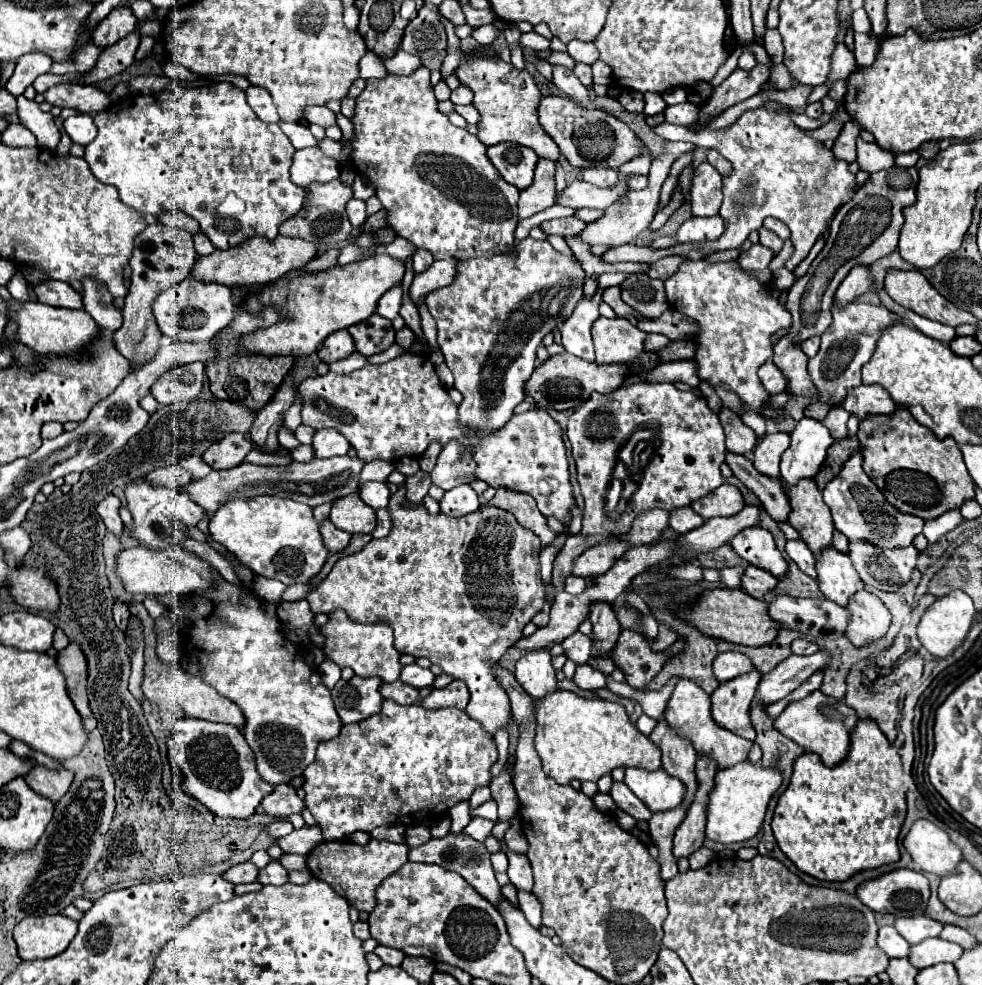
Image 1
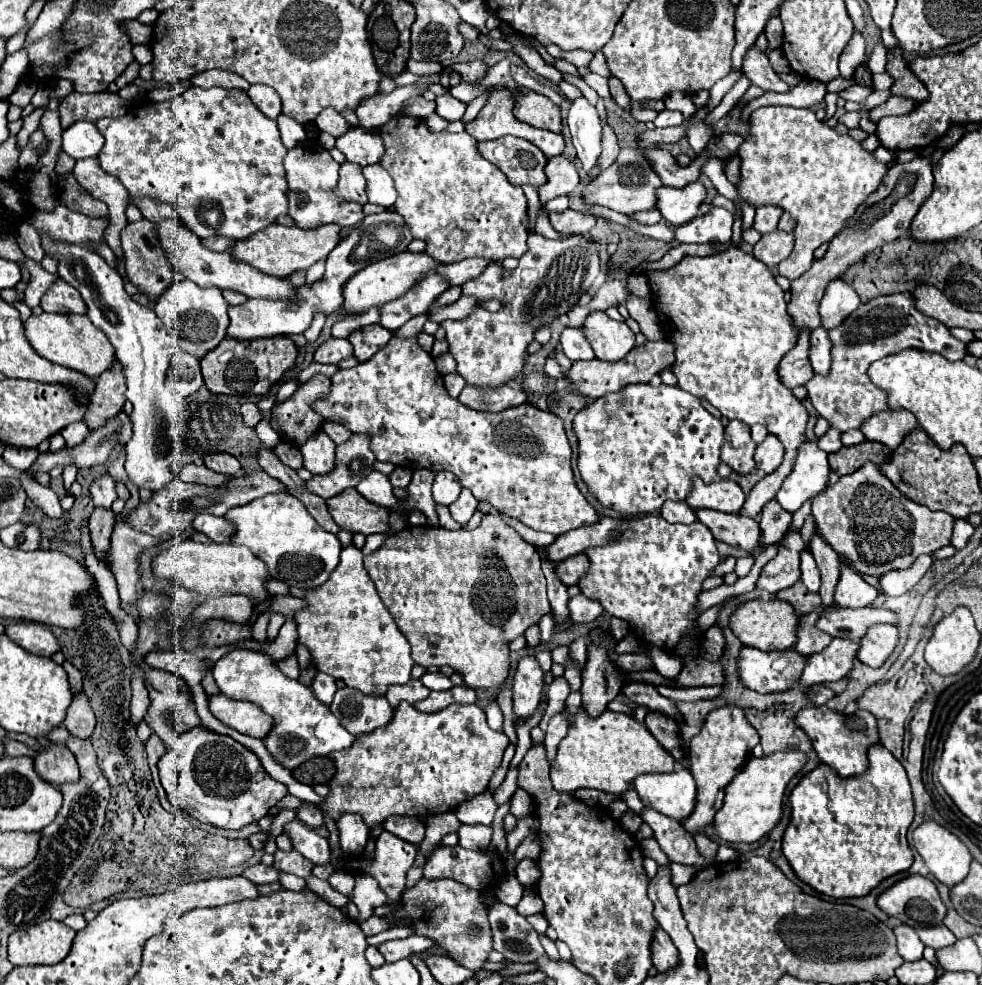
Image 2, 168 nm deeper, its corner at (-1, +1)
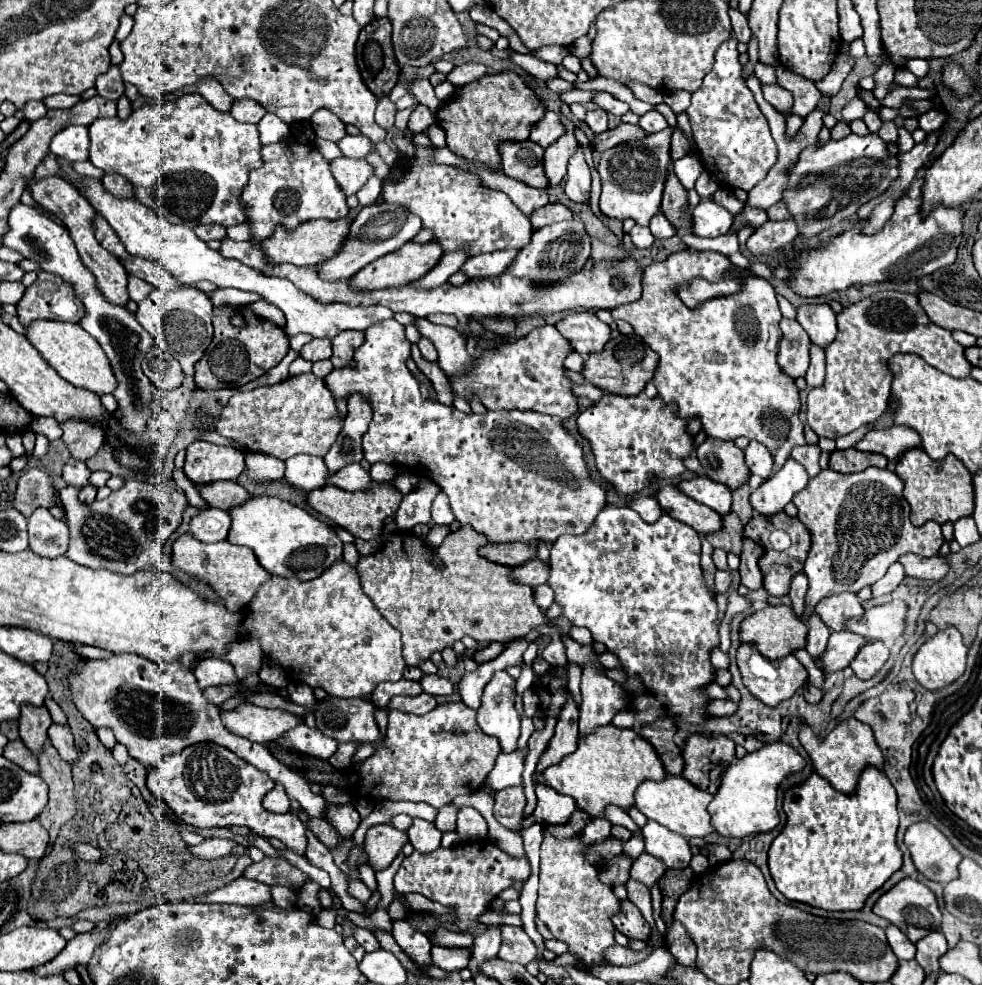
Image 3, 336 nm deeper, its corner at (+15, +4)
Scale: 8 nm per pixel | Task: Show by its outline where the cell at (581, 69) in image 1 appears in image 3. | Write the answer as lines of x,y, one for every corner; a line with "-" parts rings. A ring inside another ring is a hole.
594,91
594,99
592,99
592,103
598,105
598,107
602,107
602,109
608,111
608,113
618,115
618,117
624,115
624,113
628,113
628,105
622,103
622,101
618,101
616,97
612,97
612,95
606,93
606,91

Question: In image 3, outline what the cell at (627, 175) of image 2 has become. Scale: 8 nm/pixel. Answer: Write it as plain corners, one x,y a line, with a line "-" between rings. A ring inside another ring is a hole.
666,127
660,133
644,137
640,143
622,143
618,147
606,149
598,163
598,173
602,179
600,211
612,219
632,217
638,225
648,225
650,219
660,211
662,189
670,169
670,137
672,129

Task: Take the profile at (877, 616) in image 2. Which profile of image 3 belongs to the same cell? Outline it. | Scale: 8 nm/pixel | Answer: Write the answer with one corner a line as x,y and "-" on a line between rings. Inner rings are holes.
896,599
878,607
870,607
856,619
846,619
846,629
868,639
892,641
904,631
904,617
906,603

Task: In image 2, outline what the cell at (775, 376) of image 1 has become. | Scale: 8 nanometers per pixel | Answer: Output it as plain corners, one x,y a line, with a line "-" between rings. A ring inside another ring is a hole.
802,328
798,344
780,362
780,378
788,388
802,386
814,376
814,370
808,362
808,336
810,328

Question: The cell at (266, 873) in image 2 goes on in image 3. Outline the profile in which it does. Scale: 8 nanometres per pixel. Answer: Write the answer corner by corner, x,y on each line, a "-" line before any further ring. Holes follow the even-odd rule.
264,857
260,863
252,863
244,871
246,879
260,881
264,885
284,885
284,887
302,887
308,879
298,867
290,865
286,859

